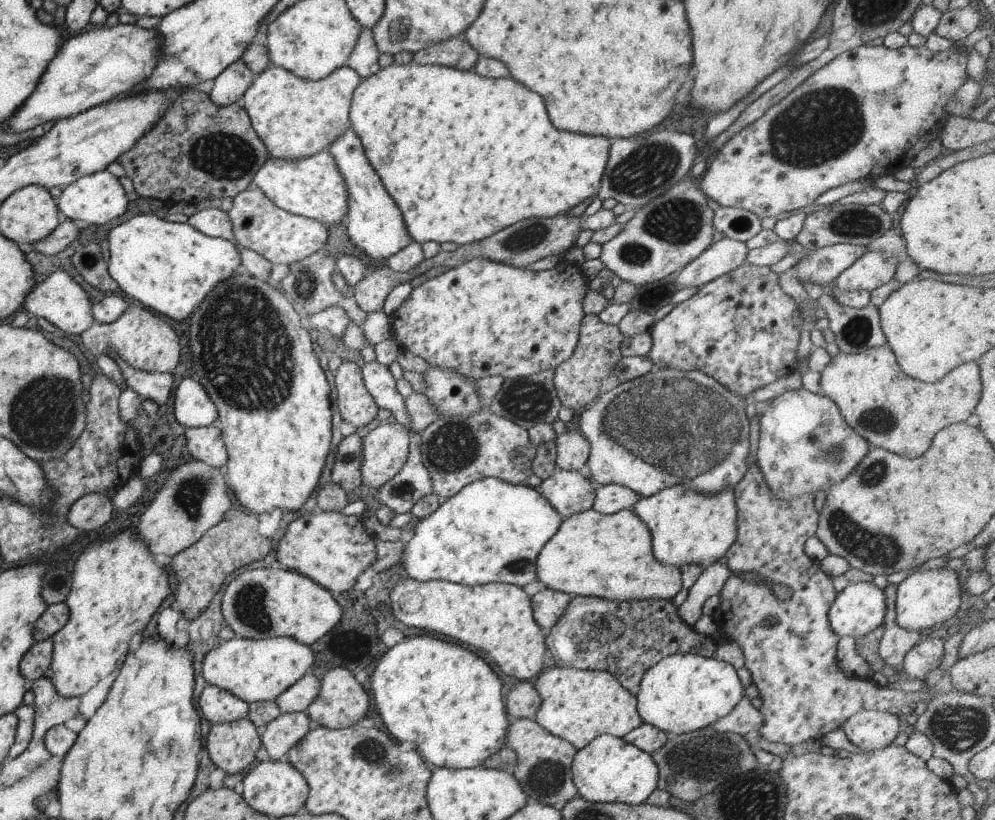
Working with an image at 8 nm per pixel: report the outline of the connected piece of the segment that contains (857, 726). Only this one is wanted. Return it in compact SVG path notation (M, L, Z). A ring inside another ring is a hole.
M859 711L846 718L841 729L858 751L876 751L893 743L899 732L897 712Z

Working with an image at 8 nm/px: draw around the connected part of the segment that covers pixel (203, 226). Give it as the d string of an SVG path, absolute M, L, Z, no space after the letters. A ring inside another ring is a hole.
M206 208L191 215L187 221L196 231L210 237L232 241L232 226L228 213L217 208Z

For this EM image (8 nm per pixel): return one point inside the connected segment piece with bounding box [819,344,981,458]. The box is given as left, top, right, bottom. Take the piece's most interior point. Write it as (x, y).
(890, 410)

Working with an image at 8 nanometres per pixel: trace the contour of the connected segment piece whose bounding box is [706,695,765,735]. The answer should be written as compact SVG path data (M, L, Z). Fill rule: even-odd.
M744 695L735 705L735 708L722 719L716 720L706 728L707 731L715 729L720 733L745 735L747 733L758 734L758 730L764 724L765 715L749 703Z

